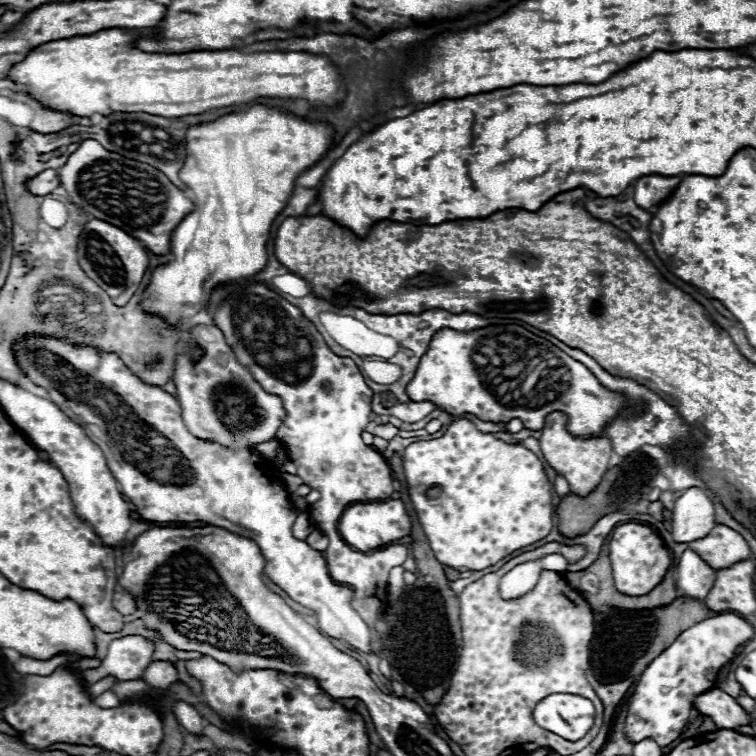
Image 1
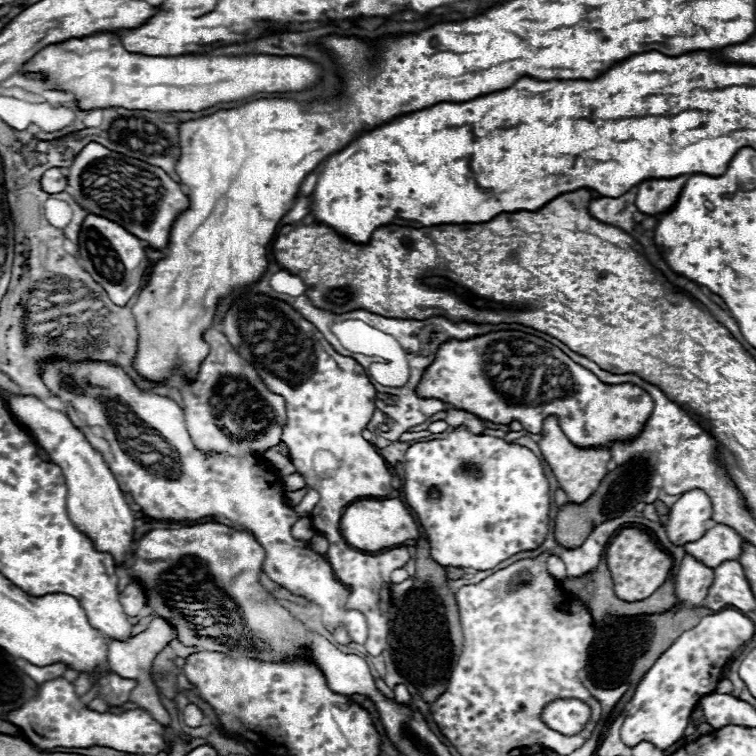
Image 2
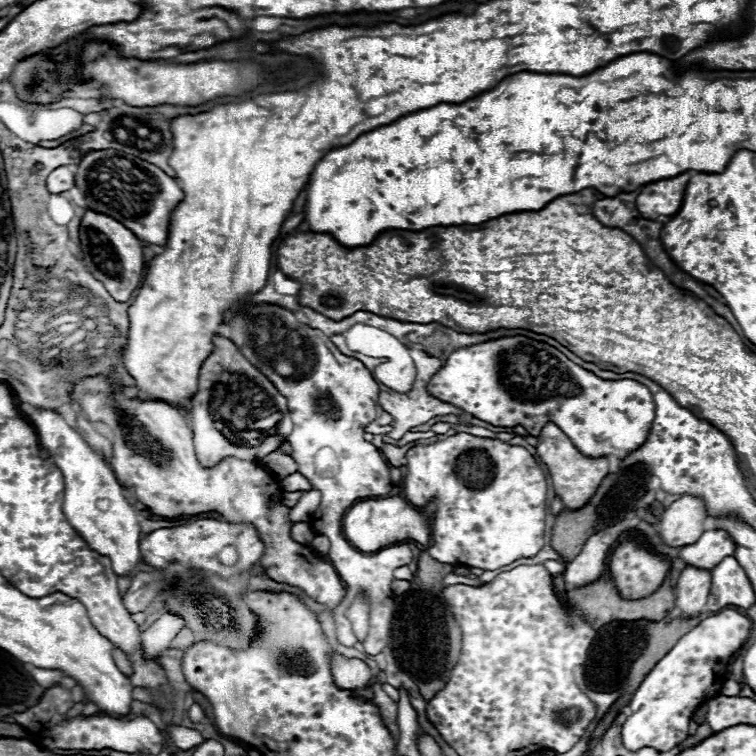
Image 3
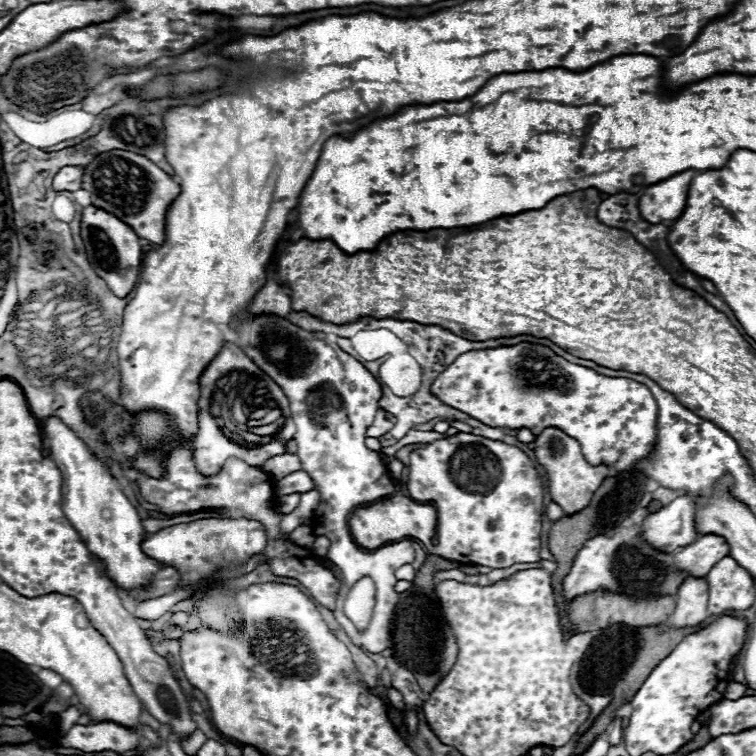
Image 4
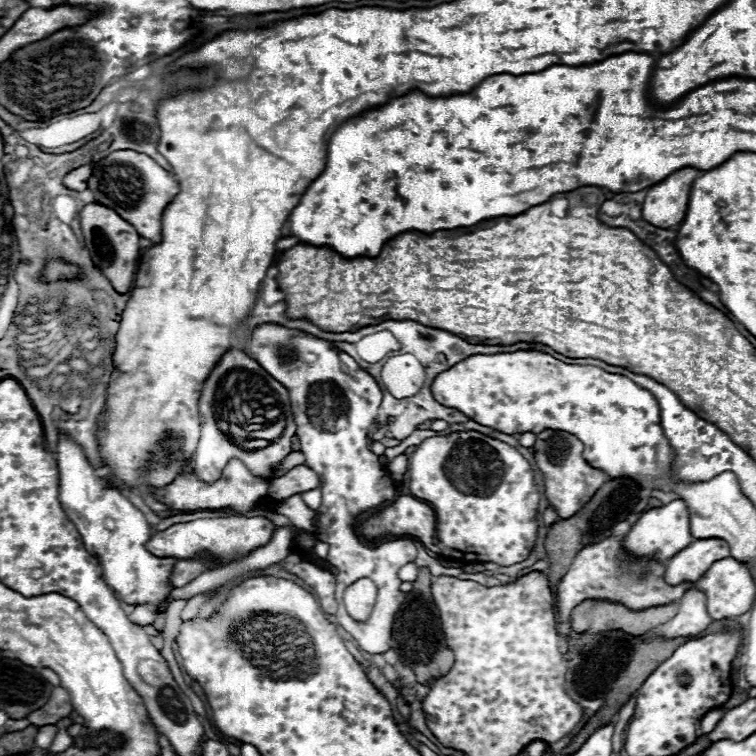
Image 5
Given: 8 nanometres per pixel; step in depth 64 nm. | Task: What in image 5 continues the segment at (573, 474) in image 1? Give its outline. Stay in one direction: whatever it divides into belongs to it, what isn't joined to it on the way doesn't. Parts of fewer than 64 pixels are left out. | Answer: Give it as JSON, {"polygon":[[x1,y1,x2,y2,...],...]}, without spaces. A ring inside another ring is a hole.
{"polygon":[[544,430,536,436,536,464,544,474,544,484,546,484,546,498,548,502,558,510,560,518,570,518,576,514,592,496,594,492,608,480,608,476,592,468,584,458,582,458,582,442,562,430]]}

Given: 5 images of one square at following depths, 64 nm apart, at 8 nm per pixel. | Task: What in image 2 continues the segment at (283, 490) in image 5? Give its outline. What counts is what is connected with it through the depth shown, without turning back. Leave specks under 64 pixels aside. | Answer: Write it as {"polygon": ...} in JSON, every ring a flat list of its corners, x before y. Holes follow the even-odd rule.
{"polygon":[[288,474,282,480,284,480,284,490,286,492,294,492,294,490,300,490,300,488,306,486,306,482,304,482,304,478,300,474]]}

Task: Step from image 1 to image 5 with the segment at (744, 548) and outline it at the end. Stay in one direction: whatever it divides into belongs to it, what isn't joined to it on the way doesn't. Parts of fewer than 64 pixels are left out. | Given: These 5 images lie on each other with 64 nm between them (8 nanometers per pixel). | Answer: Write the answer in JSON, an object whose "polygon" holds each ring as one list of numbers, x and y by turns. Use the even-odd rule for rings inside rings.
{"polygon":[[700,538,694,540,690,546,680,550,676,556,670,558,668,570,666,570,666,582,678,584,678,582,696,582,712,562,720,558,728,558,730,548,720,538]]}

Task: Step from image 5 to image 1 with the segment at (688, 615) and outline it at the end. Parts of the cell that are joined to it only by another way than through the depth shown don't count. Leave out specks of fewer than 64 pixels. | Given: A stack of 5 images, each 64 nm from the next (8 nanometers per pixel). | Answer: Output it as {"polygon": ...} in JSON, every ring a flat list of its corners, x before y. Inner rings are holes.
{"polygon":[[688,548,678,560,674,578,676,578,676,588,680,588,684,596,704,600,714,586,716,570,708,566,694,550]]}

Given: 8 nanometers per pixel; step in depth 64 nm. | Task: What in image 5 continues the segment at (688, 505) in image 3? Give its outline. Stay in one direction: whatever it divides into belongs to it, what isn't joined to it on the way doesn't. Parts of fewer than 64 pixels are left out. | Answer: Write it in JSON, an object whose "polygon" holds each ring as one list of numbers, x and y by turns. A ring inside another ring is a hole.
{"polygon":[[676,498,666,506,644,512,640,520,634,524,634,528,630,530,626,538,626,548,636,556,642,554,642,556,654,556,658,560,666,560,678,554,684,546,688,546,688,542,694,542,690,534,690,512,688,512,686,502,682,498]]}

